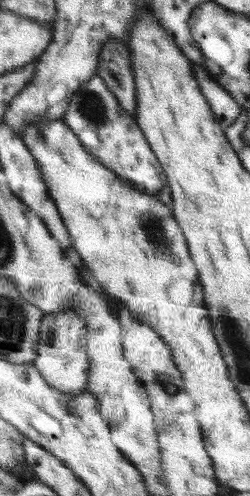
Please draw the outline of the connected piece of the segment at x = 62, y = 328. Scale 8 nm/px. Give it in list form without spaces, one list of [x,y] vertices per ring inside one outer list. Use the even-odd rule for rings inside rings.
[[[65,308],[45,314],[40,322],[40,338],[37,357],[32,364],[39,370],[49,386],[71,396],[83,392],[87,385],[89,373],[89,356],[87,356],[87,322],[73,310]]]

